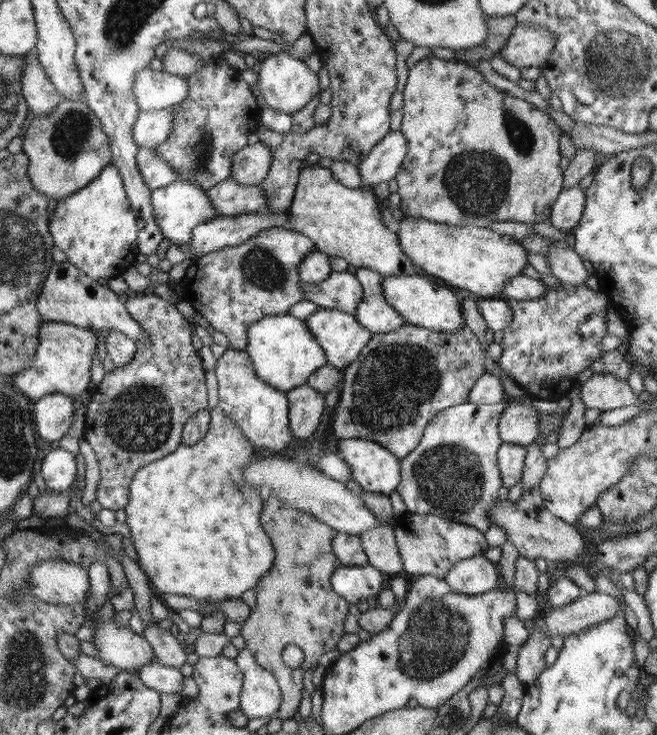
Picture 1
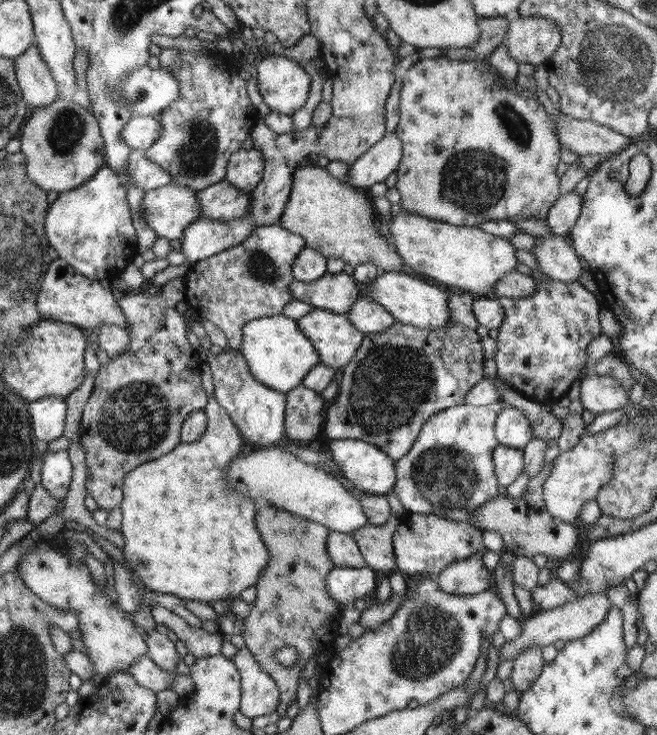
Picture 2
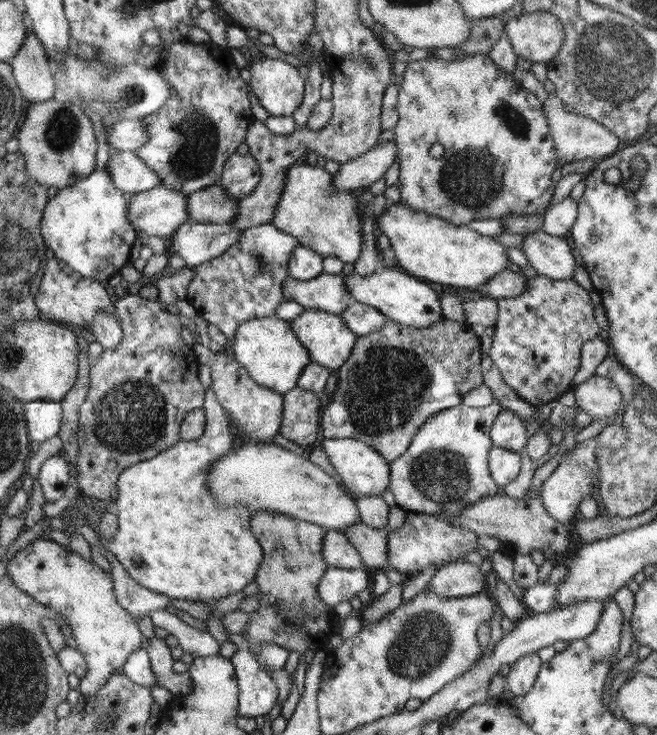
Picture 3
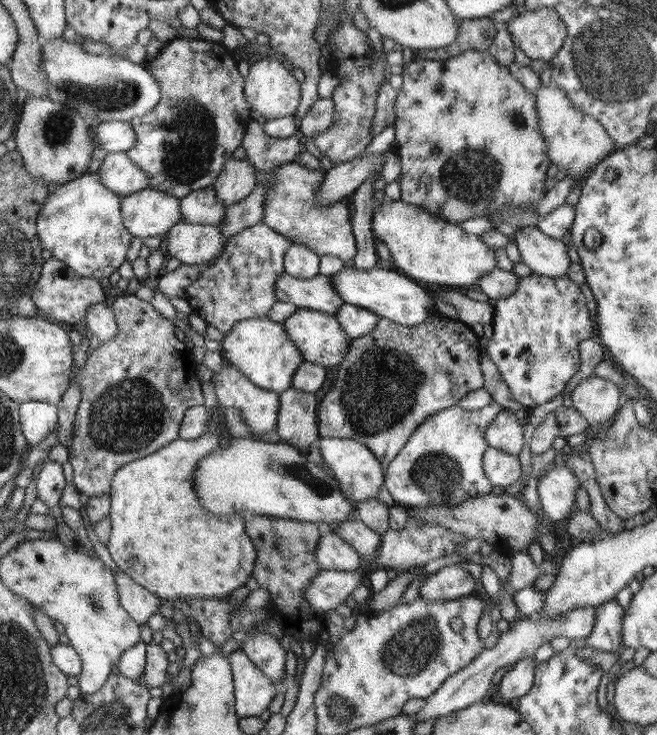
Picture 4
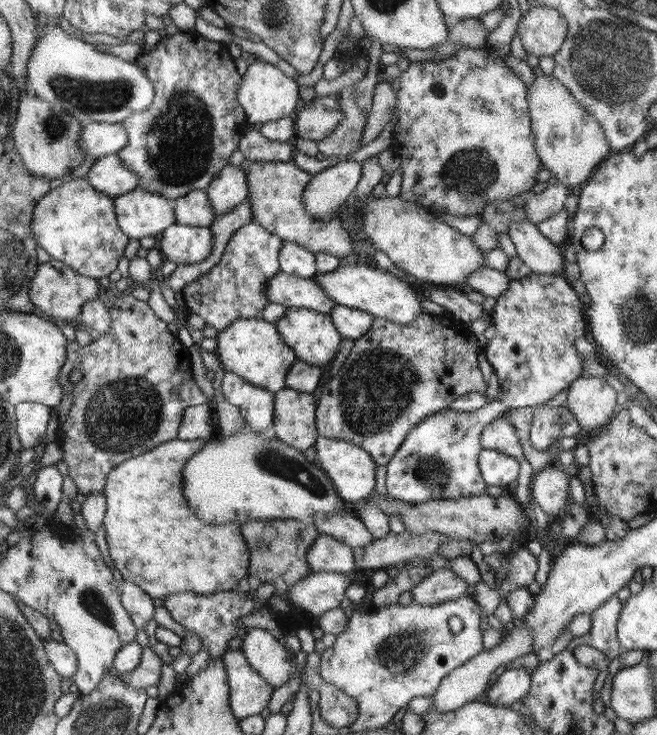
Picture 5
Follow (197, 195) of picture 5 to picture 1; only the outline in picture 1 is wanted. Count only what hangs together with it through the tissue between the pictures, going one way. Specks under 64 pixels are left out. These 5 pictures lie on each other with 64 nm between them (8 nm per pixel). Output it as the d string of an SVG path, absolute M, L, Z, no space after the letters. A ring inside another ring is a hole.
M232 177L206 189L206 193L220 217L257 213L268 204L260 185L244 186Z

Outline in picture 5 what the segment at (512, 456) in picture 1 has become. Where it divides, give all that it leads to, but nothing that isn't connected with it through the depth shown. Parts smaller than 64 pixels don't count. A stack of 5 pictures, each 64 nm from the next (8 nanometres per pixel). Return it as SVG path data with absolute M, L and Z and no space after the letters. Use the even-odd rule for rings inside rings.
M484 448L478 456L478 467L486 484L501 486L508 491L515 485L520 472L520 464L514 457Z

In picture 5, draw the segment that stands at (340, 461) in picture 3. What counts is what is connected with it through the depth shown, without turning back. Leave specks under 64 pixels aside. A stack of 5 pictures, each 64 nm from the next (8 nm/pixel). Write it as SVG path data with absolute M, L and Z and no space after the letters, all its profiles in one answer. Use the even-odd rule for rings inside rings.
M318 436L314 446L316 447L317 466L326 471L326 475L334 481L338 495L348 503L364 500L370 494L375 493L376 488L376 463L372 455L364 450L364 447L350 443L344 439L333 439Z

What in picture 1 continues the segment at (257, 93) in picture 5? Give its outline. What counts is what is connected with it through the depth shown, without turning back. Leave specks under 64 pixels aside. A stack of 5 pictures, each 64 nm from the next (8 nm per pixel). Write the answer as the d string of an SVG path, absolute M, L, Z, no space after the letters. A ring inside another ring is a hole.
M272 53L269 58L266 58L260 64L258 81L264 102L271 108L290 116L307 106L316 95L321 94L318 75L310 70L303 59L301 60L289 53Z

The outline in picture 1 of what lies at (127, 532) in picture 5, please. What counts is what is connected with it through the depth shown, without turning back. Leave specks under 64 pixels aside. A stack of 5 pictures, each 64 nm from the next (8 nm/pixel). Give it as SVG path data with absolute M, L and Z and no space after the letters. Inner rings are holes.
M216 406L209 408L208 432L192 447L178 446L175 452L145 464L132 476L130 500L124 506L125 522L130 528L131 542L137 551L142 571L152 581L157 595L176 594L222 602L241 599L242 594L254 590L265 575L270 573L276 559L274 543L260 523L262 504L267 498L264 488L246 483L244 470L258 458L261 451L242 434L240 427Z

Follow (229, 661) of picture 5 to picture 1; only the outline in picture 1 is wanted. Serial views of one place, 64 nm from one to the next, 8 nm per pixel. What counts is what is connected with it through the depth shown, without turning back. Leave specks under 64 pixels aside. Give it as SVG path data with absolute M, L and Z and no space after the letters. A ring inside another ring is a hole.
M248 649L240 650L234 662L243 676L238 710L249 719L276 715L283 702L276 677L260 666Z

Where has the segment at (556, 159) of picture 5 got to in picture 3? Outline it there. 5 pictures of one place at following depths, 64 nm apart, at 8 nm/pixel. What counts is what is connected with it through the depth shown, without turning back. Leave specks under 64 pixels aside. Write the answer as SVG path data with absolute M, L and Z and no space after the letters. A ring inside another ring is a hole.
M556 92L549 94L546 102L543 103L543 110L548 118L550 135L552 135L552 139L554 140L554 147L556 148L558 157L559 159L566 157L566 163L586 160L587 157L599 161L616 153L623 146L618 136L604 125L600 125L590 118L568 113L557 98Z

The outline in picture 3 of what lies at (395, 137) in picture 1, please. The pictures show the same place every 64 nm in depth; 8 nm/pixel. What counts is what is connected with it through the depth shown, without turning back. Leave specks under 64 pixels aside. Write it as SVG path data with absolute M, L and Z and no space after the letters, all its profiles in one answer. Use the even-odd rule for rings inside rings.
M395 140L380 142L371 150L351 162L344 163L334 174L334 187L338 191L358 192L384 178L388 168L398 164L398 146Z

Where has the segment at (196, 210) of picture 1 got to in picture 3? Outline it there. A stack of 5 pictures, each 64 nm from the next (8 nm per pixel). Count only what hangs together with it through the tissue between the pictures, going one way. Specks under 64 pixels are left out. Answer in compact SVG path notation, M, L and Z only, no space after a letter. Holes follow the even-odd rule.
M158 185L152 190L134 193L134 196L128 199L127 214L129 222L134 226L137 234L159 236L168 241L171 236L174 236L174 232L184 225L184 222L190 220L188 195L182 191Z

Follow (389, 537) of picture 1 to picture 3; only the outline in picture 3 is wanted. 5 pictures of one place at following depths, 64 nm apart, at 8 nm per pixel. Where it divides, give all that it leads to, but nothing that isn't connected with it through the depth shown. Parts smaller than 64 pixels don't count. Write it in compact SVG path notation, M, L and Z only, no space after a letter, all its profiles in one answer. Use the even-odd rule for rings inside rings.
M398 506L394 507L394 518L390 518L388 525L377 529L362 522L352 524L344 530L348 542L352 543L360 553L366 568L383 570L388 568L388 534L392 530L399 529L404 525L408 511Z

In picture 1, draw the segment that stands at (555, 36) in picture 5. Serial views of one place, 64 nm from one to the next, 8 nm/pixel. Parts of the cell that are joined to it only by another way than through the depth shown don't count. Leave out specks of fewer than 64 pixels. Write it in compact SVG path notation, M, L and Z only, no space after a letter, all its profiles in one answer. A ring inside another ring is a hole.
M520 24L512 30L512 36L501 48L502 58L516 68L541 67L556 45L556 38L546 28L534 28L532 24Z

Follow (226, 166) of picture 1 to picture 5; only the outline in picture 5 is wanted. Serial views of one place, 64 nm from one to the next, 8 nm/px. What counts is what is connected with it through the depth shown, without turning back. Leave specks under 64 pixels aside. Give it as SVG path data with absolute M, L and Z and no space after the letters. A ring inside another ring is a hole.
M182 30L177 34L167 35L161 38L154 50L142 51L137 57L136 65L142 67L144 73L148 75L148 79L151 80L156 92L156 99L145 112L133 113L129 118L126 118L126 121L121 123L126 128L126 131L128 131L129 142L123 150L120 150L116 154L121 157L123 164L126 165L128 169L138 174L138 177L140 177L140 184L138 184L138 187L141 189L158 193L158 195L162 195L162 197L169 200L184 196L191 190L206 189L206 186L216 178L216 175L224 166L229 164L232 153L239 150L239 141L242 139L242 135L245 133L248 126L246 114L238 99L240 83L243 82L243 76L236 71L235 59L230 55L227 45L228 44L223 42L212 41L194 31L186 32Z

